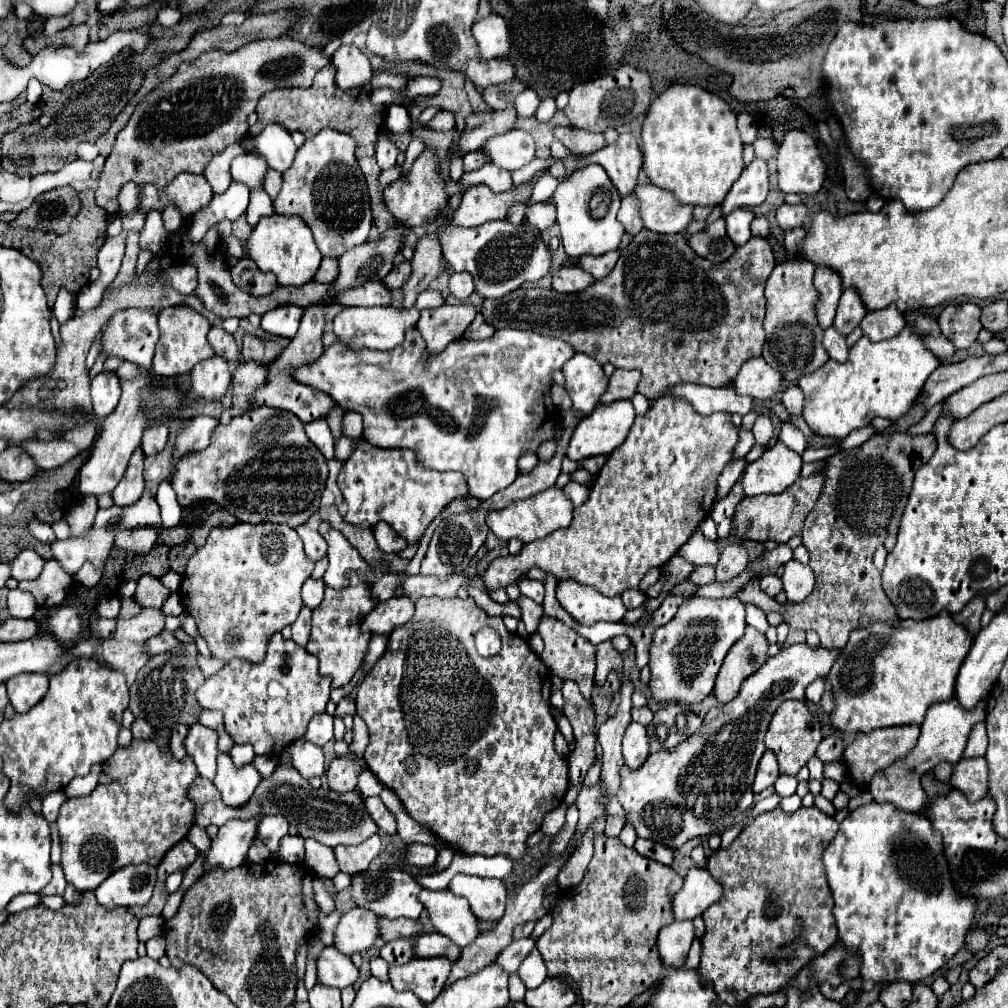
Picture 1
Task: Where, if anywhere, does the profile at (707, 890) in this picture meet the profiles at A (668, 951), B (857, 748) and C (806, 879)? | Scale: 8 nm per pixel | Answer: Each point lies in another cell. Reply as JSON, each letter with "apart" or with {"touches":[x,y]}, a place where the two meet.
{"A":{"touches":[683,920]},"B":"apart","C":{"touches":[719,883]}}

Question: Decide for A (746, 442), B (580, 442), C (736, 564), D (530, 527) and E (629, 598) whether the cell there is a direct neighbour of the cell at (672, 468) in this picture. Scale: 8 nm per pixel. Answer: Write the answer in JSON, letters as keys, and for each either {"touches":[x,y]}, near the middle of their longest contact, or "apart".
{"A":{"touches":[736,442]},"B":{"touches":[626,438]},"C":"apart","D":{"touches":[555,530]},"E":{"touches":[629,589]}}

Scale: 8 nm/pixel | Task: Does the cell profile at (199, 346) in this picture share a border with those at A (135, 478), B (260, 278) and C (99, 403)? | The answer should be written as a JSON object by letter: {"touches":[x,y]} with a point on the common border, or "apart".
{"A":"apart","B":"apart","C":"apart"}

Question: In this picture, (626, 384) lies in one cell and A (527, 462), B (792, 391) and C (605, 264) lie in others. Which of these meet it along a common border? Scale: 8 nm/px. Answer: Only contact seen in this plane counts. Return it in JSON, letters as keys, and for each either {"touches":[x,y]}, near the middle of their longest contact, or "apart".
{"A":"apart","B":"apart","C":"apart"}

